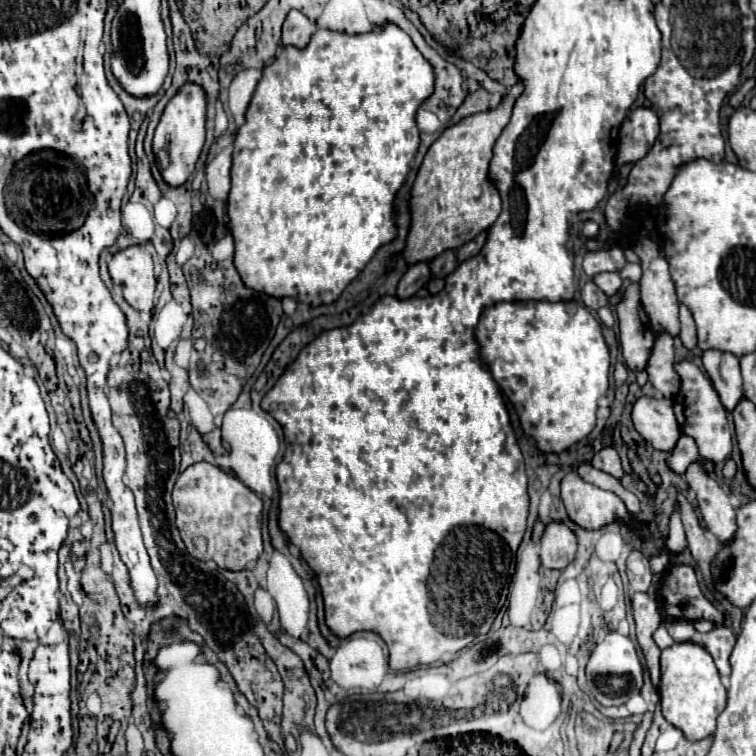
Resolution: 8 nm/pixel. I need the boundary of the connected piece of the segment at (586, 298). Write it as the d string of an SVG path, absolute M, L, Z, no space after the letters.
M593 281L585 283L585 287L581 289L581 299L589 309L601 309L607 305L607 295Z

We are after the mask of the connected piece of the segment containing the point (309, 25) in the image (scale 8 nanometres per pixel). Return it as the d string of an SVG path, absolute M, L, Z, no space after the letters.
M293 9L289 11L283 23L283 45L293 45L297 49L303 49L315 31L317 31L315 23L309 21L301 11Z

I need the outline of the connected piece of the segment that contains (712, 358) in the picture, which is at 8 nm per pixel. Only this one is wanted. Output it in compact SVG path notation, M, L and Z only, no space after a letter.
M705 351L701 355L703 367L707 375L711 377L719 399L725 407L725 411L733 411L743 397L743 387L741 387L741 371L739 371L739 359L731 353L723 351Z

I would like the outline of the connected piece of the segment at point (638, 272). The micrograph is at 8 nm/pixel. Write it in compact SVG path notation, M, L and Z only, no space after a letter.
M627 262L625 267L619 271L619 275L627 281L639 281L642 277L642 269L638 263Z

